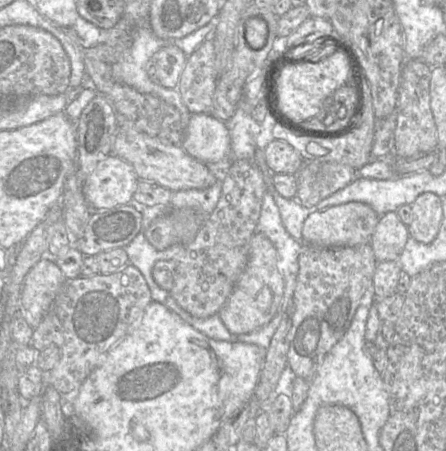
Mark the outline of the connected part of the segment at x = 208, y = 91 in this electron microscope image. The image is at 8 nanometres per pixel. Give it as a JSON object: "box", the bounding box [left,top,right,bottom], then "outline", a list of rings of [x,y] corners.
{"box":[176,37,218,114],"outline":[[[208,37],[187,58],[176,88],[191,114],[211,114],[218,80],[214,42]]]}

